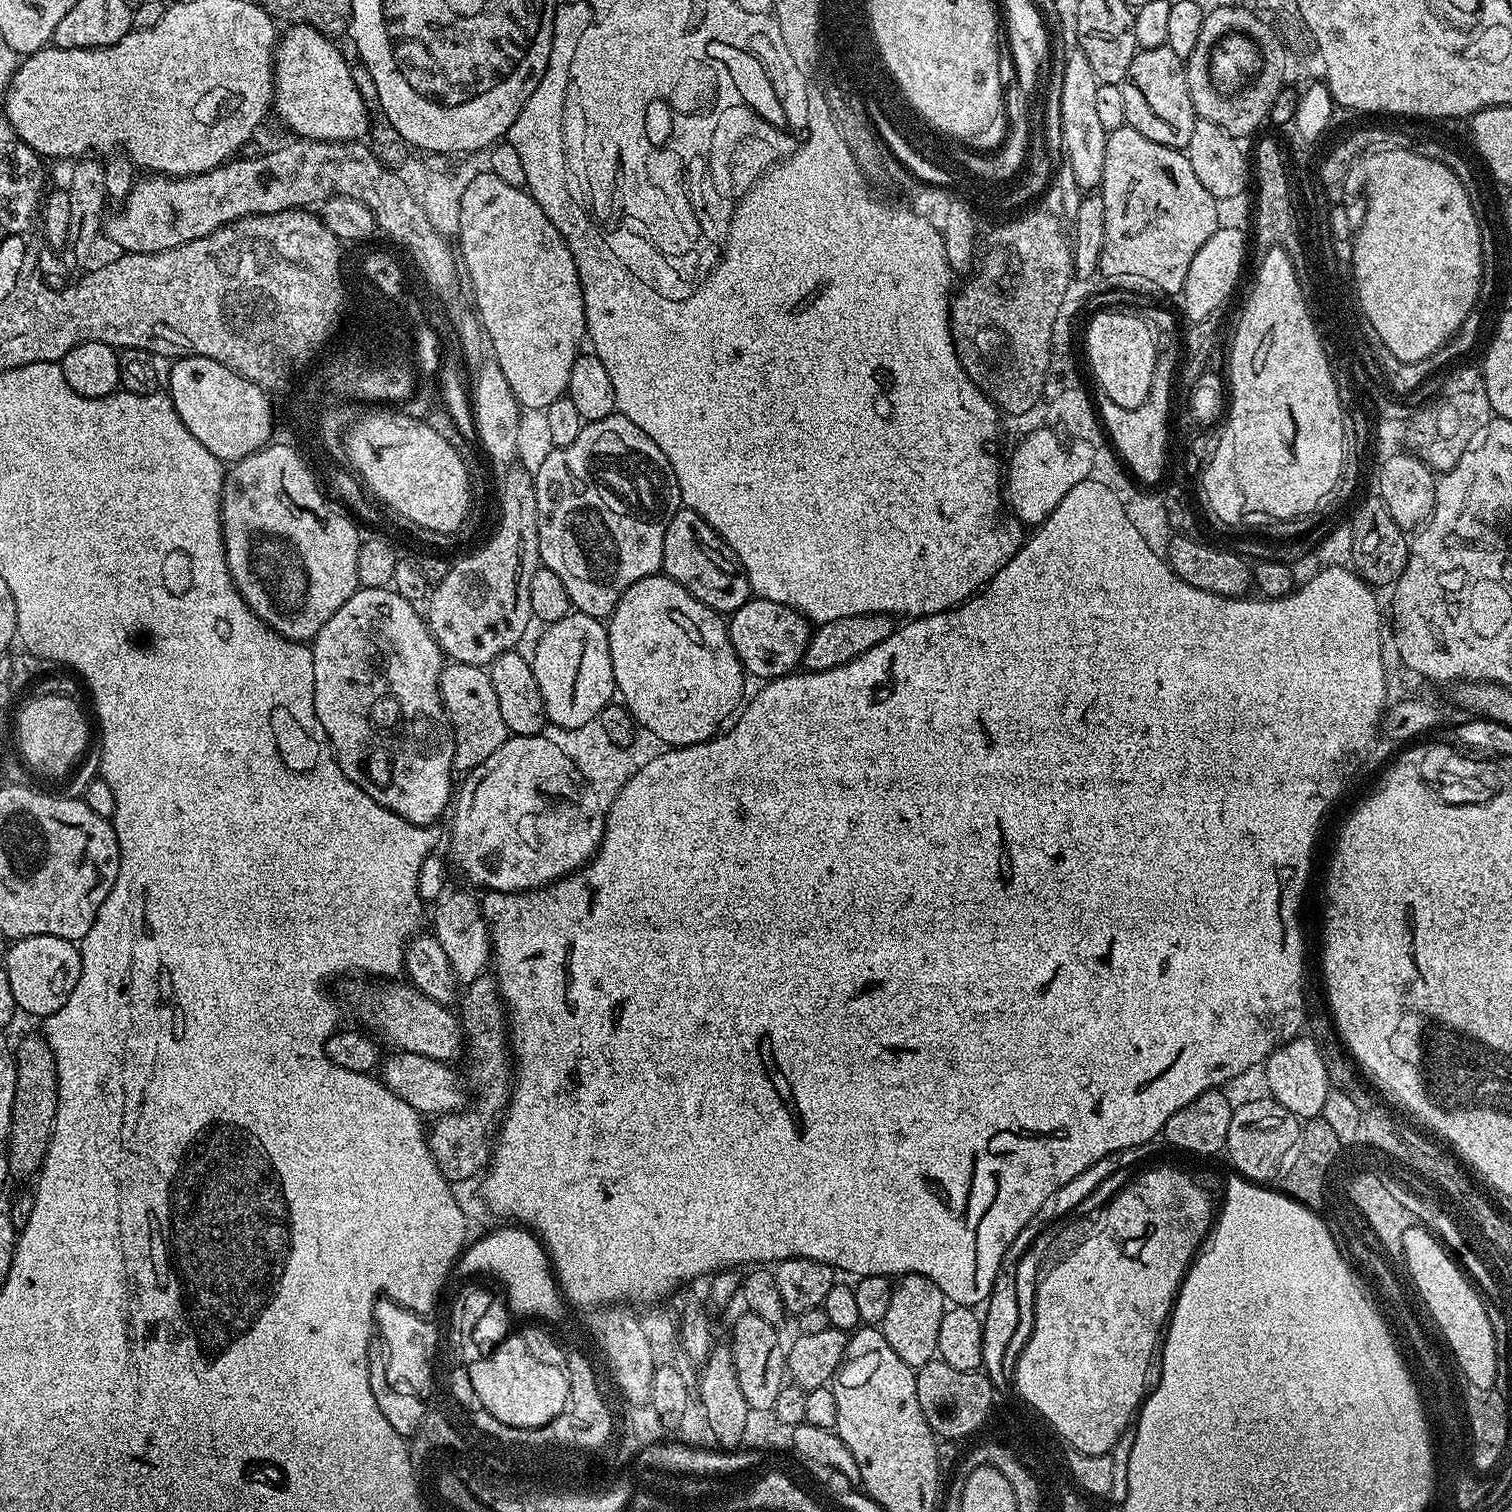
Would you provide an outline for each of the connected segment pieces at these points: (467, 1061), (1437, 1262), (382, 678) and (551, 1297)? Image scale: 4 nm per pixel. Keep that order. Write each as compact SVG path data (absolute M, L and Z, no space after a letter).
M452 960L448 962L448 972L452 972L452 1000L436 1000L436 996L432 996L432 992L424 992L424 994L426 994L426 998L430 1000L430 1004L436 1004L436 1008L440 1008L440 1012L448 1012L448 1016L452 1016L452 1020L456 1020L456 1032L460 1032L460 1044L456 1044L456 1053L454 1054L454 1058L452 1060L445 1060L442 1056L428 1058L428 1062L432 1062L432 1064L436 1064L436 1066L444 1068L446 1072L450 1072L450 1076L454 1078L456 1086L458 1086L458 1092L460 1092L460 1104L456 1104L454 1108L446 1108L446 1110L424 1110L424 1108L416 1106L414 1102L406 1100L402 1094L398 1094L398 1092L396 1092L396 1090L394 1090L394 1088L388 1084L388 1080L386 1080L386 1064L388 1064L392 1058L388 1058L388 1056L382 1056L382 1054L378 1054L378 1056L376 1056L376 1058L373 1060L372 1064L370 1064L364 1071L351 1071L351 1073L355 1076L362 1076L364 1079L372 1080L373 1084L377 1084L377 1087L380 1087L388 1092L389 1096L395 1097L396 1100L399 1100L399 1102L404 1104L405 1108L409 1108L409 1111L416 1116L416 1122L420 1129L420 1140L422 1140L424 1144L424 1151L428 1153L428 1159L431 1160L433 1168L436 1169L436 1175L440 1177L440 1180L448 1180L448 1176L447 1173L444 1172L444 1169L440 1167L440 1159L438 1156L436 1156L435 1148L432 1145L433 1132L437 1127L439 1127L441 1121L446 1120L449 1117L460 1117L463 1115L469 1115L472 1112L477 1112L478 1104L485 1094L485 1090L476 1089L475 1084L472 1084L471 1080L474 1037L471 1036L471 1031L469 1030L468 1026L466 1026L465 1018L460 1016L460 1012L465 1010L464 1002L467 1000L466 992L468 992L468 982L464 982L464 980L462 980L463 973L459 972L457 966L454 966L454 963L455 962L452 962Z
M1416 1226L1408 1228L1399 1233L1401 1244L1403 1267L1412 1276L1414 1286L1418 1294L1424 1299L1424 1307L1432 1315L1436 1329L1450 1353L1451 1359L1466 1374L1468 1384L1476 1390L1492 1390L1496 1386L1496 1375L1498 1374L1498 1354L1496 1353L1496 1342L1494 1330L1491 1329L1490 1318L1488 1317L1489 1305L1484 1296L1477 1291L1476 1285L1466 1275L1465 1269L1455 1260L1448 1257L1449 1249L1437 1237L1431 1235L1426 1227Z
M360 588L342 606L338 606L338 610L334 610L334 618L330 618L330 622L326 622L326 626L322 626L322 630L318 630L316 637L310 641L310 647L314 658L314 710L318 722L322 722L322 730L326 730L328 742L332 746L332 753L335 754L344 777L350 782L354 782L354 786L366 790L366 794L370 794L370 798L374 798L374 802L378 802L378 806L386 806L386 810L406 818L406 822L425 826L435 825L436 819L444 811L446 811L445 813L449 811L450 801L454 796L454 784L452 788L454 744L448 716L444 712L443 702L440 701L442 651L432 637L431 630L427 628L427 622L416 612L416 606L395 591Z
M500 1232L500 1236L484 1238L483 1243L476 1243L475 1248L465 1256L464 1263L460 1265L463 1272L476 1272L476 1268L488 1268L488 1272L496 1272L504 1284L508 1284L508 1296L512 1296L512 1301L507 1305L513 1317L526 1316L532 1322L560 1322L563 1321L563 1310L560 1309L559 1300L556 1300L556 1288L552 1288L551 1276L548 1276L546 1266L546 1256L544 1248L536 1248L524 1232Z

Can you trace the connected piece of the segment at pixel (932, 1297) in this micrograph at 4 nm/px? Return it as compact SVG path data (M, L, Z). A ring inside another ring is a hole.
M910 1272L893 1283L890 1307L886 1310L886 1318L882 1318L878 1327L886 1342L890 1342L890 1350L894 1350L902 1362L915 1370L926 1366L926 1362L937 1359L938 1326L942 1326L945 1311L946 1301L942 1290L938 1290L930 1278Z

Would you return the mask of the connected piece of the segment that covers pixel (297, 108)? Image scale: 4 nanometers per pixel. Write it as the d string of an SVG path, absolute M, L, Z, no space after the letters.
M293 24L287 29L289 32L279 37L278 47L276 49L276 63L274 65L274 112L280 115L285 126L290 128L297 137L307 140L346 140L356 142L361 139L369 131L370 115L368 116L368 108L364 105L364 96L360 93L360 88L356 85L356 80L352 77L352 72L348 69L348 64L344 61L344 56L335 48L333 41L329 37L324 36L318 30L314 30L308 24Z

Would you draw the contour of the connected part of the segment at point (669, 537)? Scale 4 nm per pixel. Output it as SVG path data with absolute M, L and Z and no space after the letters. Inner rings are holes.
M682 506L674 518L670 518L666 526L666 538L662 542L662 562L663 575L678 582L678 586L694 594L698 602L710 606L715 612L736 612L753 595L750 582L734 550L730 550L728 543L693 508Z

